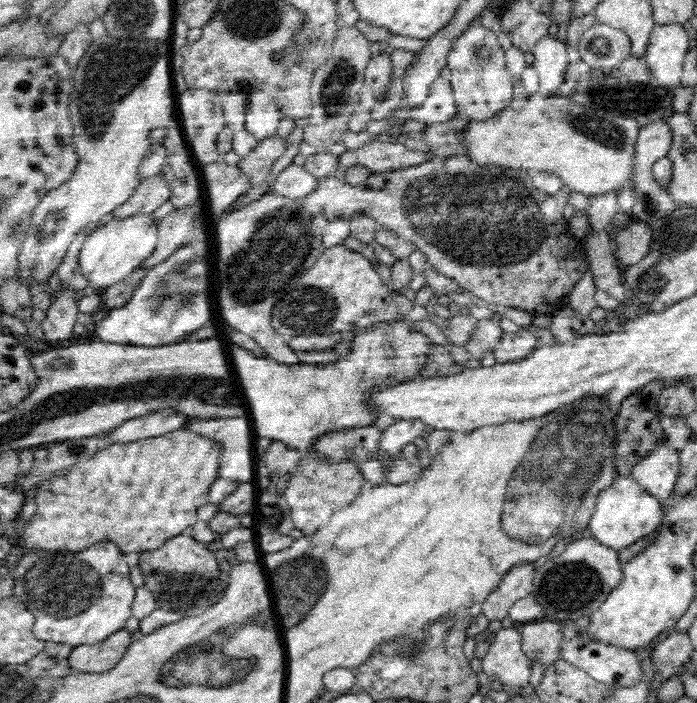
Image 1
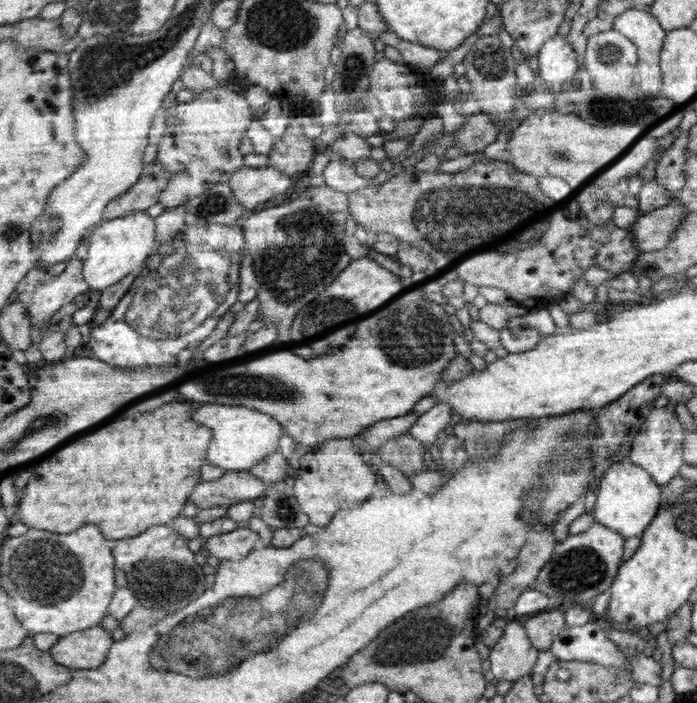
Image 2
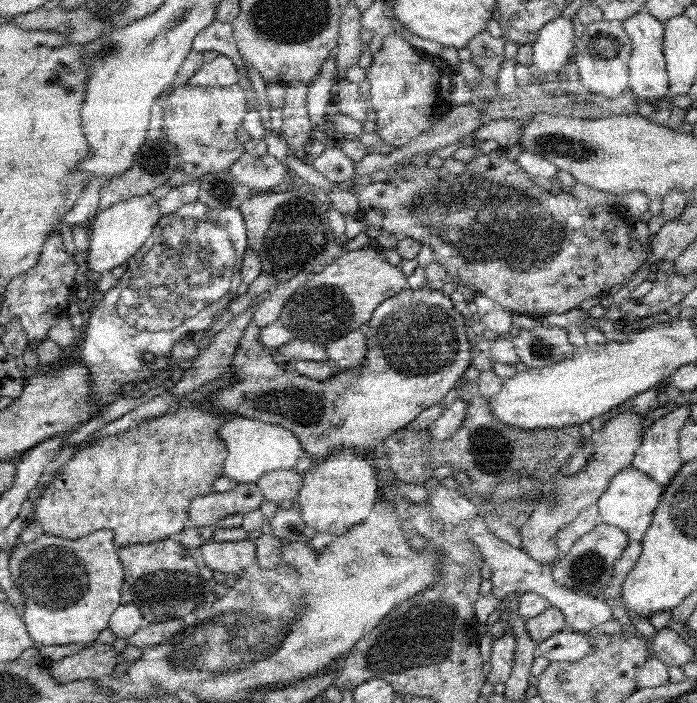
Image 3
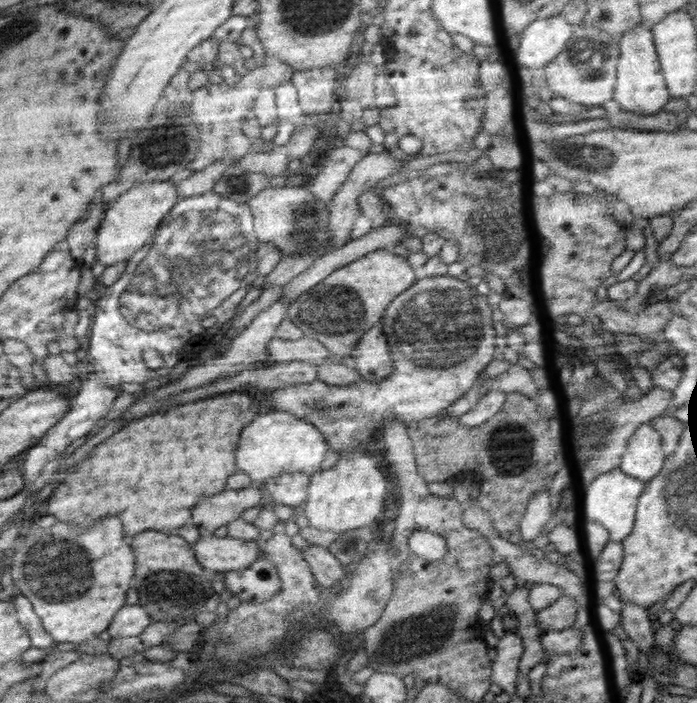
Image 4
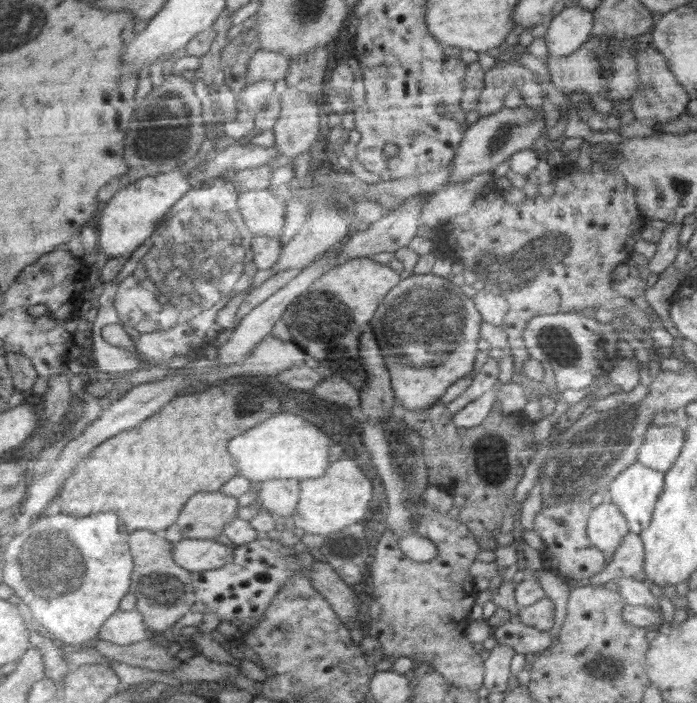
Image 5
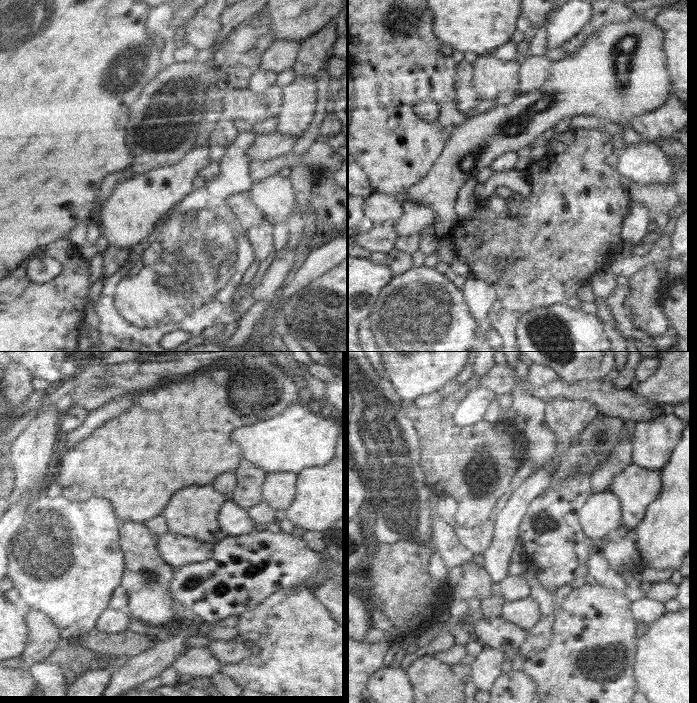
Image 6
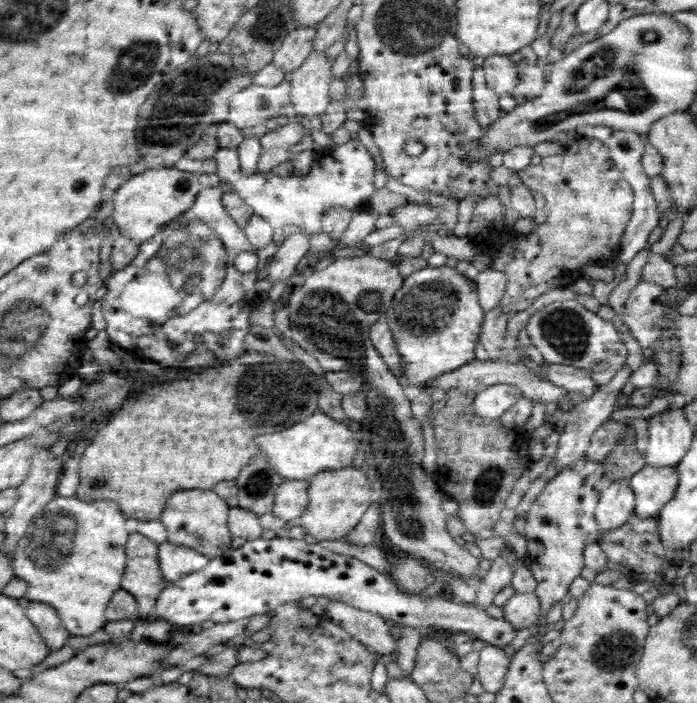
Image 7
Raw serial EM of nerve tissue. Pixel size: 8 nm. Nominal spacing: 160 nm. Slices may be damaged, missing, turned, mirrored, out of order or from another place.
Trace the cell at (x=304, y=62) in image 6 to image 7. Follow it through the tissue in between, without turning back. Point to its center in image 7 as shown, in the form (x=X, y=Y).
(x=329, y=31)

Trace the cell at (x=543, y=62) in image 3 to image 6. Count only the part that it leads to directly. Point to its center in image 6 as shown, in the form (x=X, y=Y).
(x=570, y=19)

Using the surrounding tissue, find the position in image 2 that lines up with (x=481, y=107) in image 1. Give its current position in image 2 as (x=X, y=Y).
(x=492, y=116)

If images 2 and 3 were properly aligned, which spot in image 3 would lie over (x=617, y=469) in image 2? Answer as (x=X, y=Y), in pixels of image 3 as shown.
(x=622, y=477)

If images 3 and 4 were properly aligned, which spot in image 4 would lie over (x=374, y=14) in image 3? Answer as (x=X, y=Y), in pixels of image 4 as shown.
(x=393, y=9)

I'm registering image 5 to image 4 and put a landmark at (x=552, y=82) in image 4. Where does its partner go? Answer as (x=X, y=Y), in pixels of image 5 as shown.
(x=569, y=78)

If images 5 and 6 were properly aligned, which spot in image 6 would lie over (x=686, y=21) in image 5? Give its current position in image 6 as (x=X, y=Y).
(x=676, y=20)

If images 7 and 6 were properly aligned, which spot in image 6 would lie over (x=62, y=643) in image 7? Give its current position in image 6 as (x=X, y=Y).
(x=55, y=636)

